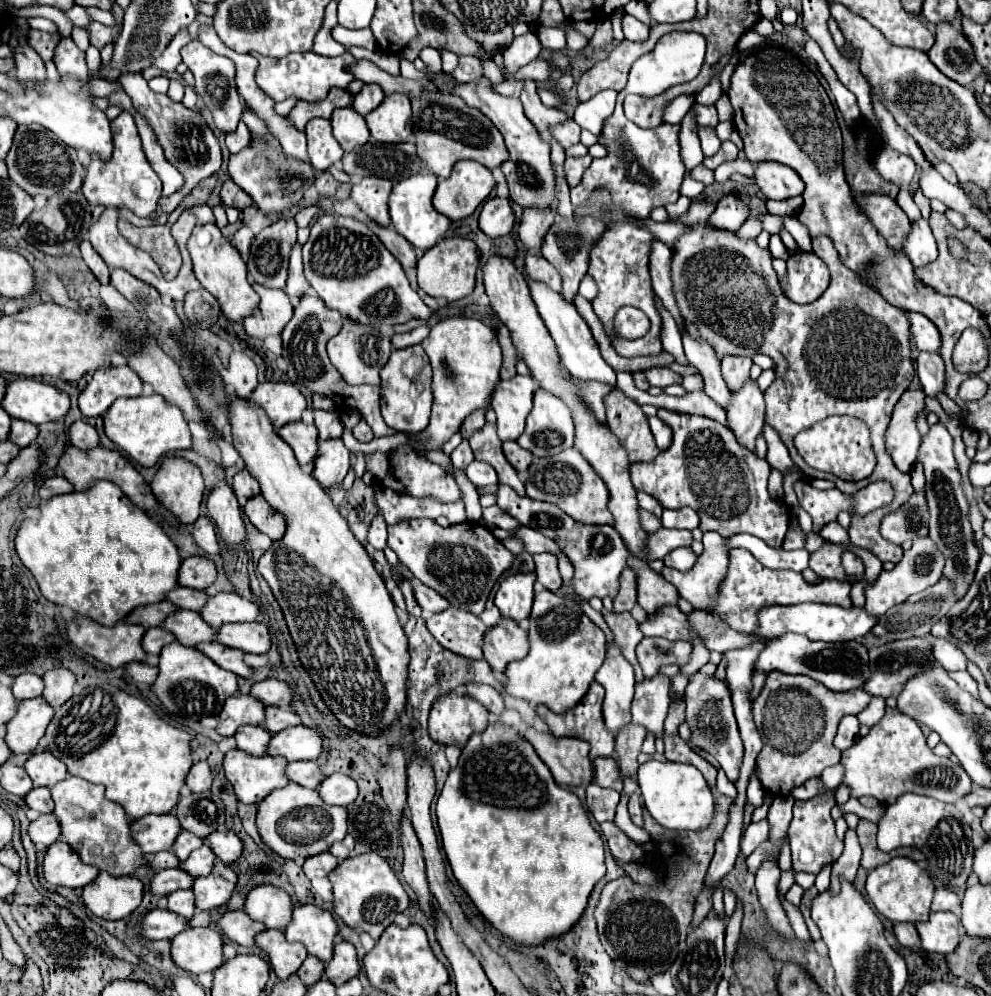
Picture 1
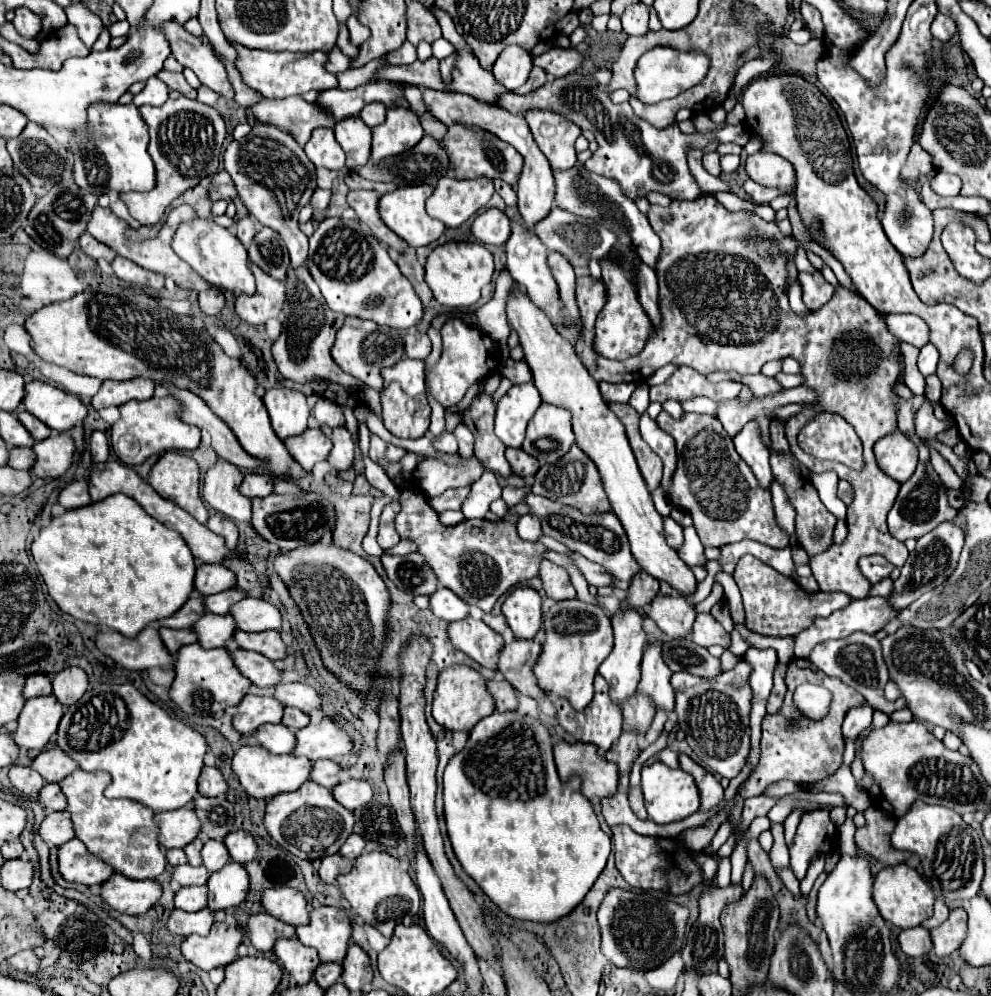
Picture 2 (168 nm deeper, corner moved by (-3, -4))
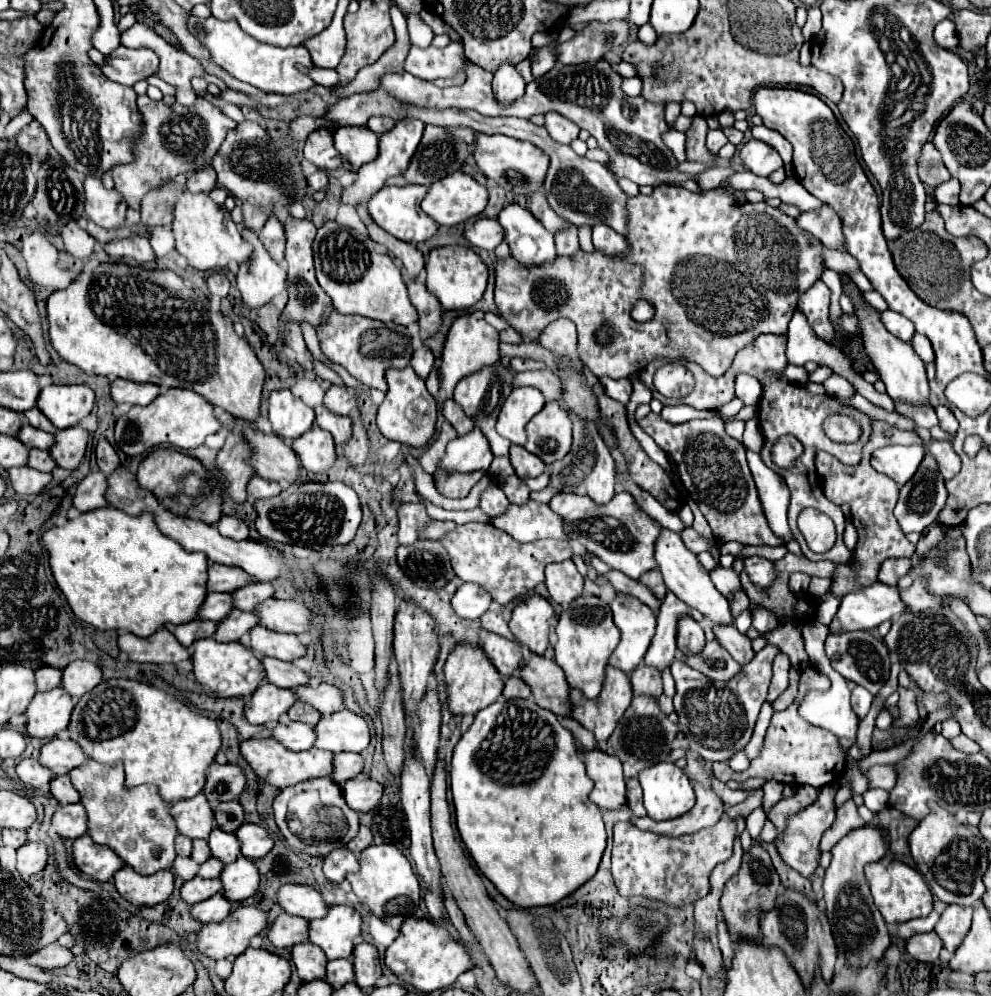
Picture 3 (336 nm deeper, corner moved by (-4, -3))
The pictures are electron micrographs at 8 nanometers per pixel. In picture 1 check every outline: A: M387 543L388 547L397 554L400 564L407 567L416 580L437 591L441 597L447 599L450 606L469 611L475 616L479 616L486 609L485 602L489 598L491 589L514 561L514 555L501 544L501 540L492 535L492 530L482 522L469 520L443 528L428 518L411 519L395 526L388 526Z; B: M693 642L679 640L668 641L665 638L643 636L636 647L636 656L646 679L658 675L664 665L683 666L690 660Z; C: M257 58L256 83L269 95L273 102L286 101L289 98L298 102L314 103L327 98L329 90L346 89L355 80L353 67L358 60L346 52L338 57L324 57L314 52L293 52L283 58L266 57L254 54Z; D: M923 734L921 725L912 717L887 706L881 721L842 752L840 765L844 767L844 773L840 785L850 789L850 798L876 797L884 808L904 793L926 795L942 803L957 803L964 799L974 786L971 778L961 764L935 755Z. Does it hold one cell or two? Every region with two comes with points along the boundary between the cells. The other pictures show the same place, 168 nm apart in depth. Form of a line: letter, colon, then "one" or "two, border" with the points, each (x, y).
A: one
B: one
C: one
D: one

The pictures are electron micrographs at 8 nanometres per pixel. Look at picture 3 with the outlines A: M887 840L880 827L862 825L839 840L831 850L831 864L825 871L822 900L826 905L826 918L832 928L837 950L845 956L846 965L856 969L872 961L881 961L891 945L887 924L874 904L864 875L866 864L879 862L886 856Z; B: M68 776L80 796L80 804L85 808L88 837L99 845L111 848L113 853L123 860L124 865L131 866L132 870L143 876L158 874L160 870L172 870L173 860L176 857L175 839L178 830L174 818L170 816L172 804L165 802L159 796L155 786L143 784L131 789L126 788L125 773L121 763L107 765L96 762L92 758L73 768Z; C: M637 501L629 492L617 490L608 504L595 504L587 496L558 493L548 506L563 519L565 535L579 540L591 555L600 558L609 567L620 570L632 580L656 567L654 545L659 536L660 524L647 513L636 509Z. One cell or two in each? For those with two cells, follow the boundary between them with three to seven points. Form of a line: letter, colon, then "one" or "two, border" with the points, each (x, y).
A: one
B: one
C: one

